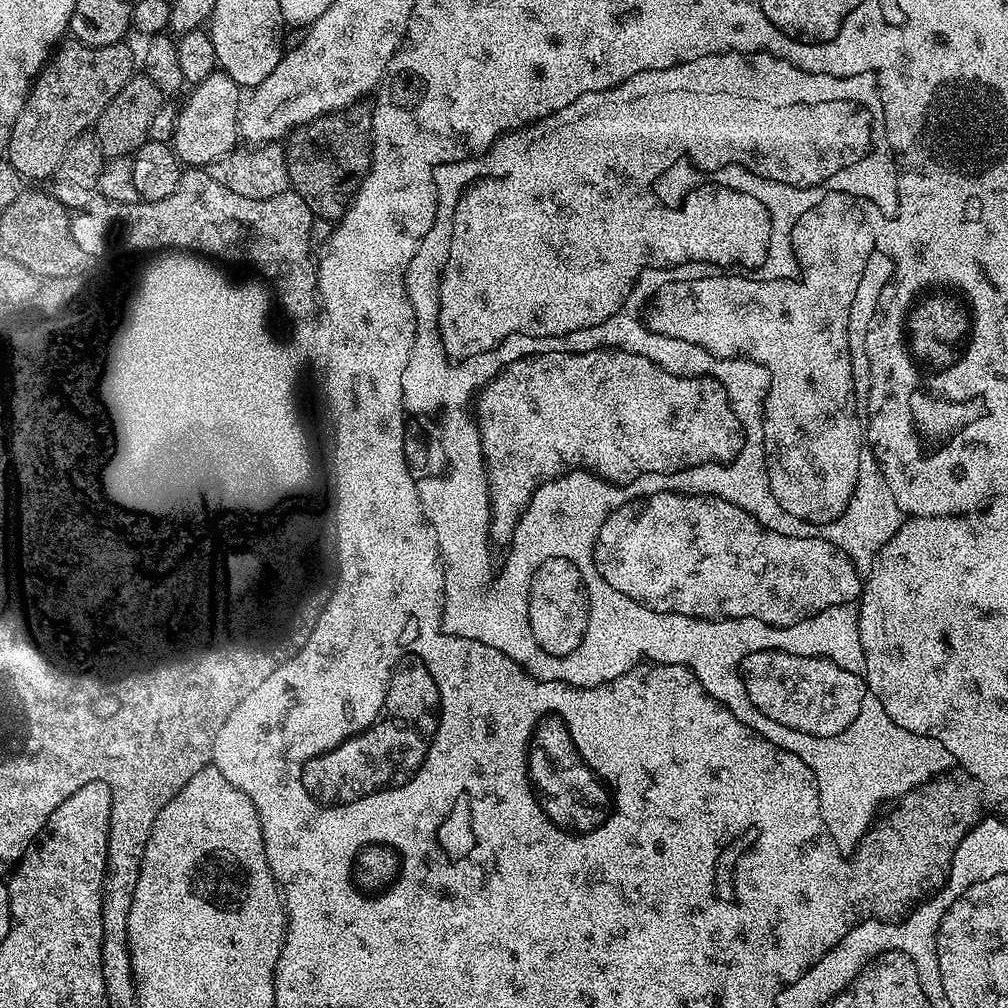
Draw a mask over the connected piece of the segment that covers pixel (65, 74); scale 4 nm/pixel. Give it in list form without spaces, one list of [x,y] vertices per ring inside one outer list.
[[[64,42],[51,53],[48,63],[33,80],[32,91],[29,92],[28,100],[22,106],[8,139],[6,160],[21,178],[28,182],[51,181],[68,147],[78,137],[95,129],[102,110],[106,110],[106,106],[114,102],[118,90],[122,90],[122,86],[126,86],[126,82],[134,74],[132,52],[126,45],[127,43],[121,42],[95,48],[79,42]]]

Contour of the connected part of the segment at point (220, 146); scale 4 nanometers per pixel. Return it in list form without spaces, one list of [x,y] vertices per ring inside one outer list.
[[[217,70],[210,74],[210,78],[206,78],[201,84],[195,85],[187,93],[188,101],[185,102],[184,108],[179,109],[176,117],[176,129],[174,130],[174,138],[170,142],[176,157],[181,165],[191,166],[203,169],[209,164],[213,164],[218,158],[222,158],[227,152],[231,152],[238,144],[238,121],[242,111],[242,88],[236,84],[233,78],[230,78],[226,72]]]

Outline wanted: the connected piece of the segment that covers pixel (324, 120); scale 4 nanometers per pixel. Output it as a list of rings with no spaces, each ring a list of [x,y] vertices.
[[[357,102],[343,108],[340,112],[331,112],[319,116],[314,122],[296,128],[286,137],[288,153],[288,182],[291,191],[297,192],[312,211],[313,217],[324,220],[339,221],[348,210],[360,183],[372,169],[372,104]]]

